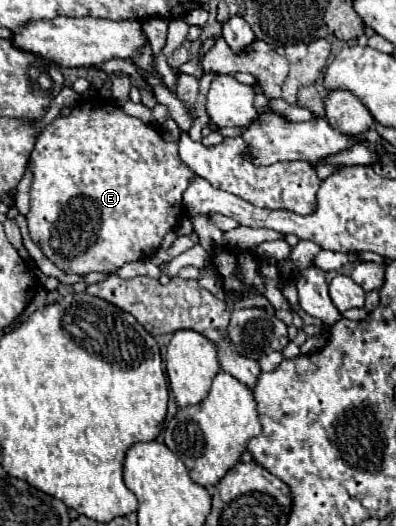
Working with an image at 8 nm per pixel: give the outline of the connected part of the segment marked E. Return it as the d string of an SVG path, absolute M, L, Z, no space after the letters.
M83 102L83 104L75 106L69 116L57 116L39 134L37 144L35 144L35 148L31 152L31 158L29 158L29 166L31 166L31 172L33 172L33 182L31 182L31 192L29 192L29 196L31 196L29 206L31 208L29 208L29 214L27 214L27 224L29 224L31 240L35 244L39 244L39 248L45 254L45 258L49 258L57 268L67 270L67 274L71 274L71 272L75 272L75 274L89 274L89 272L113 274L125 262L151 258L155 254L155 250L159 248L163 236L167 232L171 232L171 230L177 230L177 224L185 216L185 210L183 210L183 192L189 188L189 184L191 184L191 180L195 176L191 172L191 168L177 156L177 142L165 140L161 128L157 128L157 126L151 128L143 120L125 114L113 102Z

